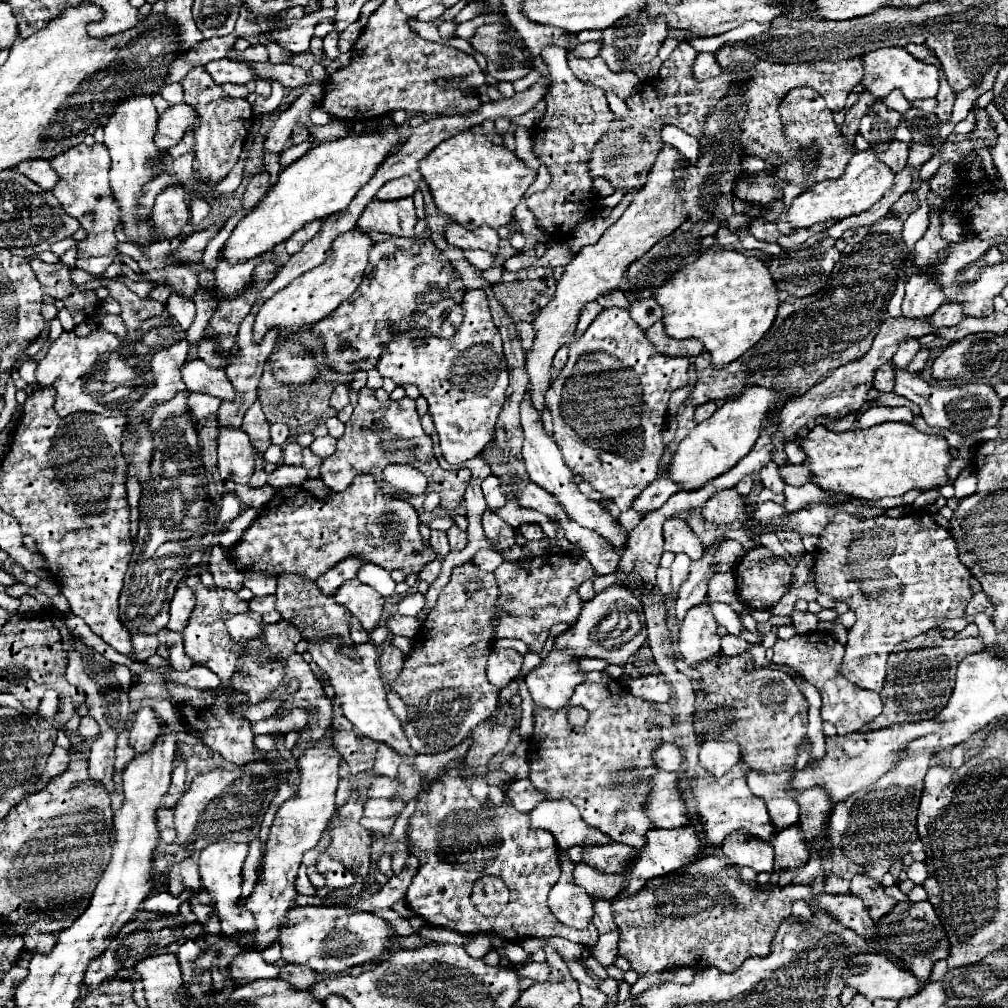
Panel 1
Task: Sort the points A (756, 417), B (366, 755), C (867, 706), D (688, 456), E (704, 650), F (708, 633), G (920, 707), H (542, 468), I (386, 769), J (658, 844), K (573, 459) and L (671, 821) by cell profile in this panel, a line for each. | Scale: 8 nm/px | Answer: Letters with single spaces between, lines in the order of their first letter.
A D
B
C
E F
G
H
I
J
K
L

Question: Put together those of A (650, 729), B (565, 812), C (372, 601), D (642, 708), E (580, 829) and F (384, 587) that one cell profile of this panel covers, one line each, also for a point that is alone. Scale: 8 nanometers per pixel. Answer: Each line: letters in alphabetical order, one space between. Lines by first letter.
A D
B E
C
F

